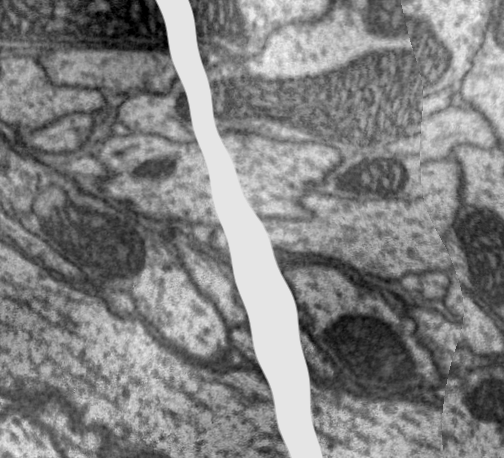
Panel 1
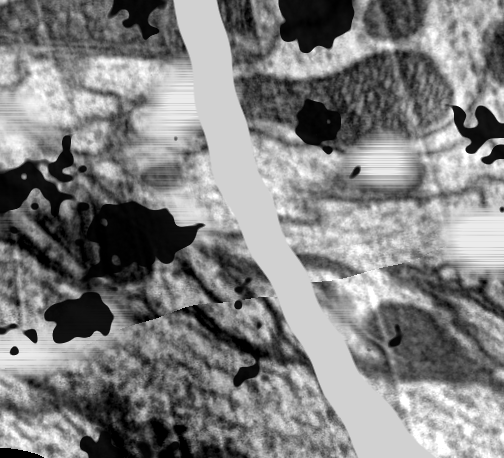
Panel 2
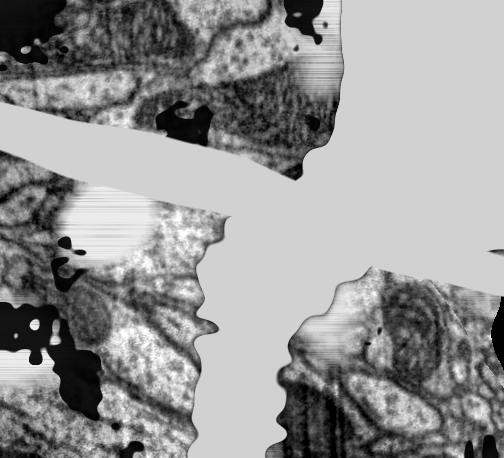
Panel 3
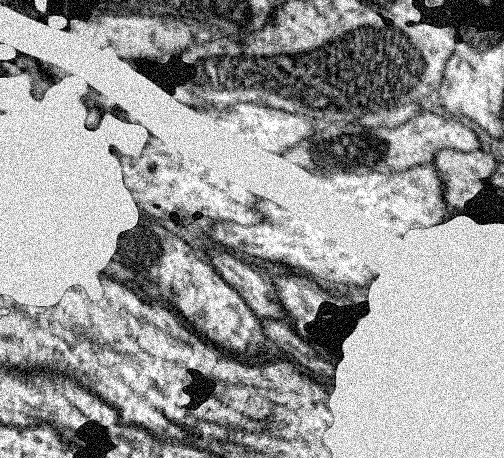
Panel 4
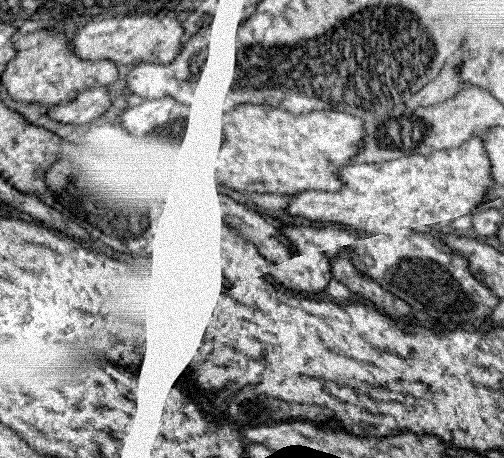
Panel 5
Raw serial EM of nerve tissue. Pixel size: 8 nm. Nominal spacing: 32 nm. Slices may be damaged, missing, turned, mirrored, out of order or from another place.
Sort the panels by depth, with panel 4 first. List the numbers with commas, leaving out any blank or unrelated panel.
4, 3, 1, 2, 5

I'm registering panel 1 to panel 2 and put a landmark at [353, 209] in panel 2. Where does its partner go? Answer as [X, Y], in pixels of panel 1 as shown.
[351, 206]

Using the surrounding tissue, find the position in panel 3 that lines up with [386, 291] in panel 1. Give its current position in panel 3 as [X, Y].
[307, 353]

